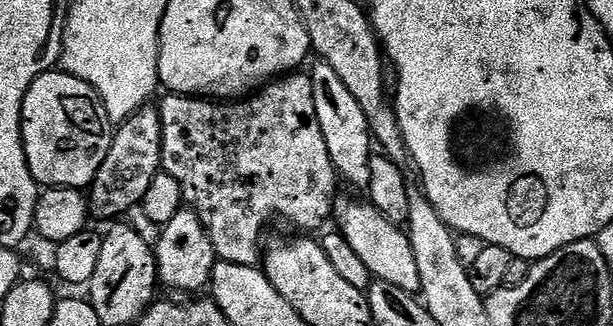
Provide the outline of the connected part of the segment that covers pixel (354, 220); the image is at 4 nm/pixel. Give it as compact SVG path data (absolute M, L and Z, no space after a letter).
M336 199L333 216L336 221L339 219L338 231L347 239L349 246L353 246L353 254L365 262L376 281L392 284L412 294L420 291L421 274L417 270L417 258L413 258L413 246L400 225L385 218L385 214L366 199Z

